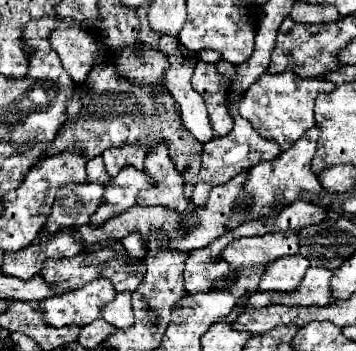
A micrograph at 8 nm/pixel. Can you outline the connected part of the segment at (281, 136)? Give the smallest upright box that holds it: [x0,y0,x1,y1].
[237,72,319,150]

